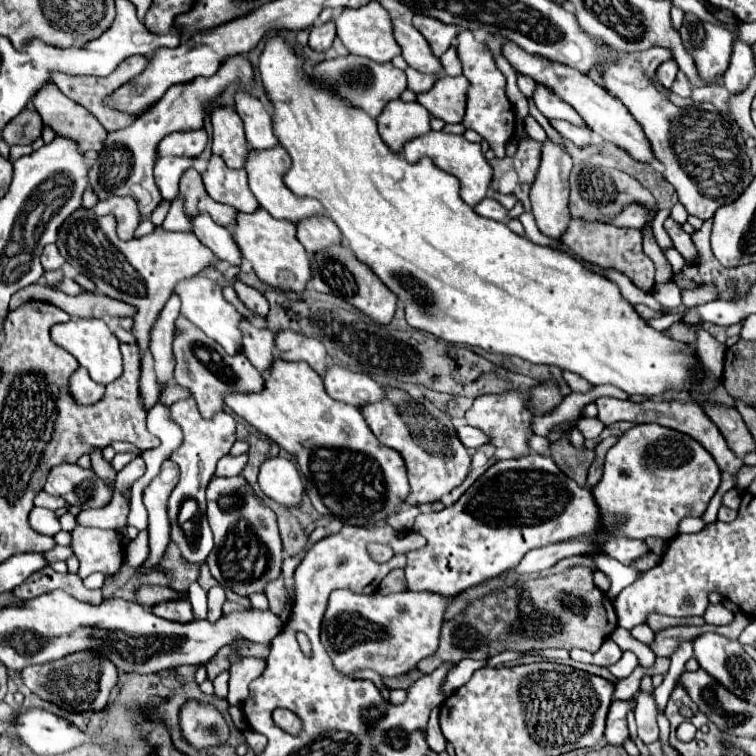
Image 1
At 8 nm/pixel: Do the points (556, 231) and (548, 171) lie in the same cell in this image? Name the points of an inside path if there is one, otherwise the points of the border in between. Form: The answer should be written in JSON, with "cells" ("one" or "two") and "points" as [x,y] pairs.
{"cells":"one","points":[[554,209]]}

